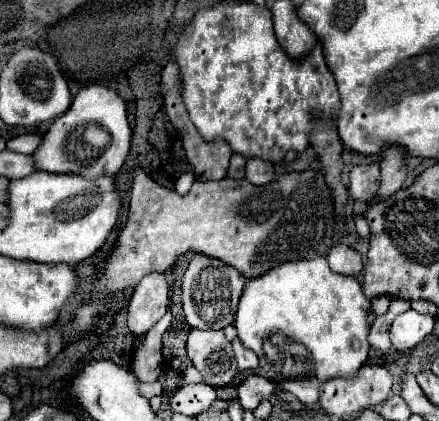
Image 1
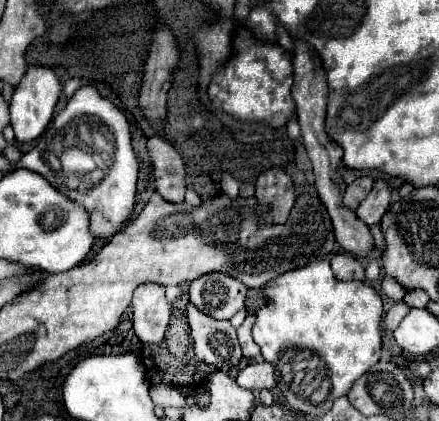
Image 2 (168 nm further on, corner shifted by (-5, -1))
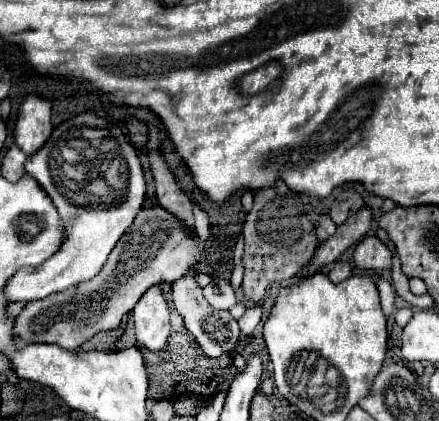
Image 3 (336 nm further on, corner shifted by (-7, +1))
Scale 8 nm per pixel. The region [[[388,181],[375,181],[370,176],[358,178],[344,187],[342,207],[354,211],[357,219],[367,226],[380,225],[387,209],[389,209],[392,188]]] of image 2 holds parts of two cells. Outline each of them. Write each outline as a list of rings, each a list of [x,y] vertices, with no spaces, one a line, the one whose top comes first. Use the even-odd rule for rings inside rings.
[[[370,176],[358,178],[344,187],[342,192],[342,207],[347,207],[350,211],[357,209],[361,201],[365,199],[369,191],[372,190],[374,180]]]
[[[382,179],[375,181],[372,190],[369,191],[369,194],[354,210],[357,219],[369,227],[380,225],[381,218],[383,218],[390,207],[392,188],[388,184],[388,181]]]

